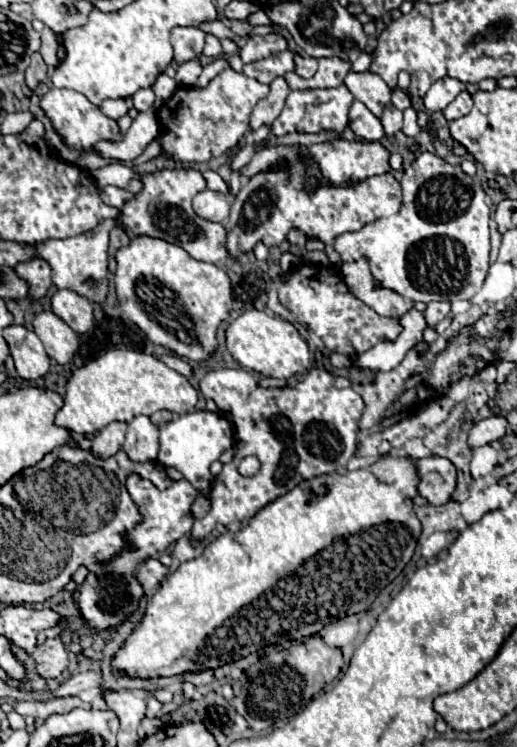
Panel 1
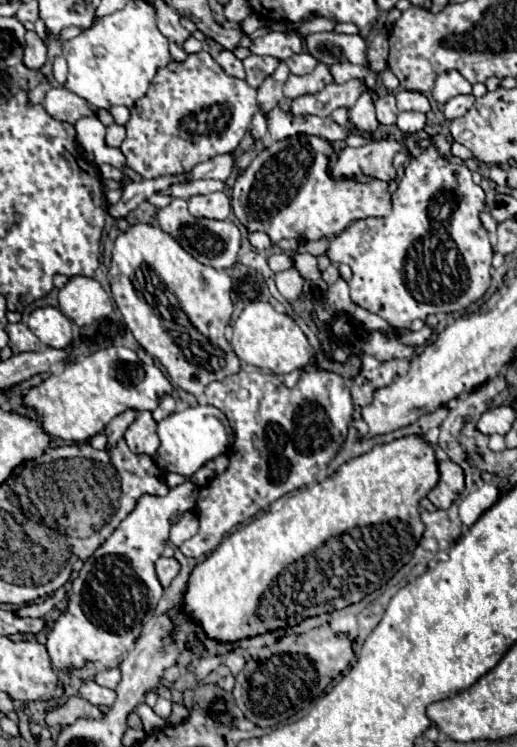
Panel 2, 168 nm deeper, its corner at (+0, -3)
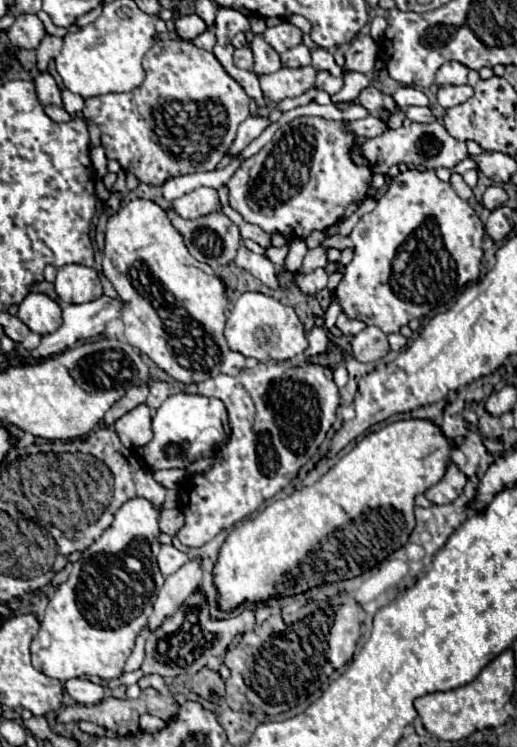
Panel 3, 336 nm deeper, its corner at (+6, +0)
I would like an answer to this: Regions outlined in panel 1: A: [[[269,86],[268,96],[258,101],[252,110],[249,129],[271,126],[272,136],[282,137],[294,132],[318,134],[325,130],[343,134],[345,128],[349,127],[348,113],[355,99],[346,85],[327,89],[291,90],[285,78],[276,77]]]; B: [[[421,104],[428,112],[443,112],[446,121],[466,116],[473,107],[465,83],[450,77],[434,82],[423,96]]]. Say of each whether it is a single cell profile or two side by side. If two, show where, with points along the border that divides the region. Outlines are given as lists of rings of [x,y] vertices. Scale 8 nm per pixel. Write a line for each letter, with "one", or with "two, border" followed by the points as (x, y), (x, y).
A: two, border (291, 91), (287, 94), (283, 107), (272, 122), (271, 127)
B: two, border (465, 90), (462, 90), (443, 111)

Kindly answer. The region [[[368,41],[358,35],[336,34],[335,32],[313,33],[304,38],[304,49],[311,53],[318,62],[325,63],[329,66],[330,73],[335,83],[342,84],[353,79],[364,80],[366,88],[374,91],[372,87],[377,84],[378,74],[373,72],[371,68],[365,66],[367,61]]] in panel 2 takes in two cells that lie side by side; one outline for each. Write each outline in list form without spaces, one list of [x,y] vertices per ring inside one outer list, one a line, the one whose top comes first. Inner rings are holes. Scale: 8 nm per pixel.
[[[313,33],[304,38],[304,49],[326,66],[338,62],[362,65],[367,61],[368,41],[358,35]]]
[[[344,61],[329,65],[329,68],[335,83],[342,84],[353,79],[361,79],[364,80],[369,91],[374,91],[372,87],[379,85],[378,74],[365,64],[358,65]]]

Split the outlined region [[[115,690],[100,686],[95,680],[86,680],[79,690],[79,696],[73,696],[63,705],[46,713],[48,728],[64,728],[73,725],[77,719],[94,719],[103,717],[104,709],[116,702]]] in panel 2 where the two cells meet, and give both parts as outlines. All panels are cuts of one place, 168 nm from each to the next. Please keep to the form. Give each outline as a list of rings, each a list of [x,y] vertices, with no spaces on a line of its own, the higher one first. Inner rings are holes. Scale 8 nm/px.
[[[86,680],[80,687],[79,696],[95,707],[106,708],[116,702],[117,693],[106,686],[100,686],[95,680]]]
[[[73,696],[66,700],[63,705],[51,709],[46,713],[48,728],[64,728],[73,725],[77,719],[94,719],[103,717],[104,709],[91,705],[80,696]]]

